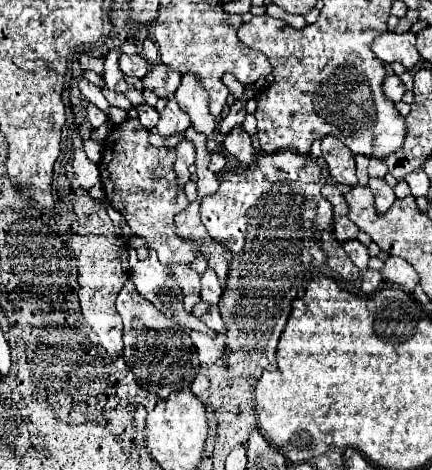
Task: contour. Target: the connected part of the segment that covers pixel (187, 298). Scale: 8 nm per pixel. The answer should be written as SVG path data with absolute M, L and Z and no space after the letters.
M174 264L172 272L184 294L184 308L192 312L194 306L200 302L200 276L186 264Z

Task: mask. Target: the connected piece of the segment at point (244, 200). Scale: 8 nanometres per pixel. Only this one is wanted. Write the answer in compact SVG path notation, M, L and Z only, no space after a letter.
M274 152L274 154L260 154L256 164L250 166L248 170L236 174L236 172L222 172L218 174L218 180L220 180L220 188L216 194L212 196L206 196L202 198L202 204L200 204L200 216L202 216L202 224L206 226L208 234L224 244L230 252L232 252L232 262L230 262L230 274L228 274L228 286L226 290L222 292L222 298L220 298L220 314L226 322L226 348L230 350L228 358L226 358L226 364L228 364L228 376L234 378L234 376L248 376L250 372L258 372L258 370L276 370L276 344L278 344L278 338L286 326L286 320L290 316L290 310L292 310L292 300L296 296L302 294L306 282L308 282L308 276L310 272L314 272L316 266L324 264L326 262L326 254L320 250L320 244L318 242L318 236L316 232L320 230L332 230L332 206L328 200L322 198L320 194L320 188L324 186L324 178L322 178L322 172L320 172L320 166L310 158L310 156L302 156L302 154L296 154L296 152Z

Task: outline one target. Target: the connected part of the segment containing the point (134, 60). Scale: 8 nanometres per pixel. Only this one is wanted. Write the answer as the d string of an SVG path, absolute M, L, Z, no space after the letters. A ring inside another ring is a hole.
M120 54L120 70L122 70L126 76L144 78L144 74L148 72L148 68L150 68L150 64L148 64L140 54L134 54L134 56Z

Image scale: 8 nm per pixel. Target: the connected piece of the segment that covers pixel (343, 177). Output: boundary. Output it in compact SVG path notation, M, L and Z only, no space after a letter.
M324 136L322 138L322 158L328 164L330 176L346 186L356 186L356 164L354 164L354 154L350 148L334 138L334 136Z

